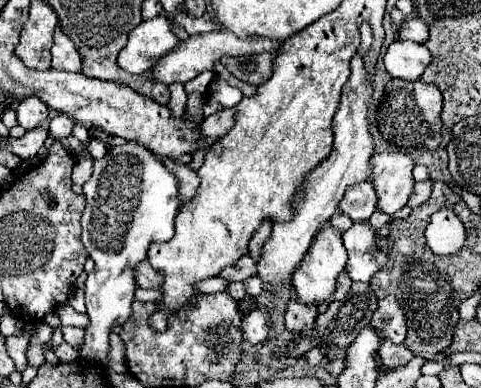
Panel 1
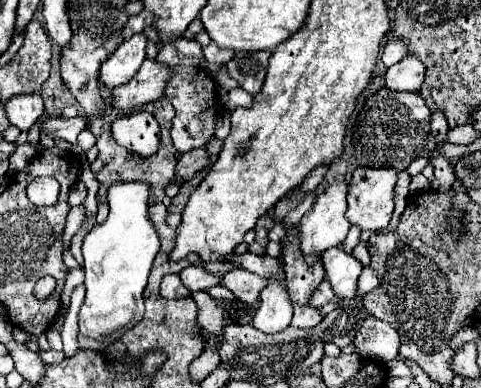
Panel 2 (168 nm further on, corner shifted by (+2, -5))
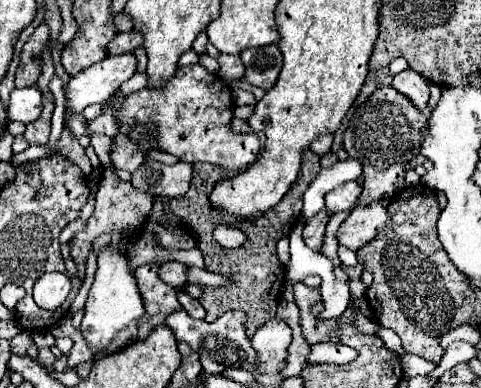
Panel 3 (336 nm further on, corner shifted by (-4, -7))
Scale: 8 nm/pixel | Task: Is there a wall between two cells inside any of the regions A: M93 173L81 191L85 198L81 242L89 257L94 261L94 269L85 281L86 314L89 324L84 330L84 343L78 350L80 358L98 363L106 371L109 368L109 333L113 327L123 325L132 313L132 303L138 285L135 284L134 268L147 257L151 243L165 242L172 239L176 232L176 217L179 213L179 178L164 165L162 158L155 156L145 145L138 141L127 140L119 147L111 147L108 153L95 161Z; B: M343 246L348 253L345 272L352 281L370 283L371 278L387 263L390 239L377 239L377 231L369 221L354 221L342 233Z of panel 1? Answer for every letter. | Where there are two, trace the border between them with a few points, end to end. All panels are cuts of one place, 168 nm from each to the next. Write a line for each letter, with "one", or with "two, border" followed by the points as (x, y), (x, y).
A: one
B: one

